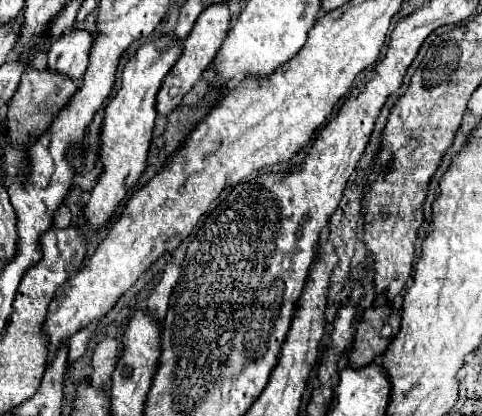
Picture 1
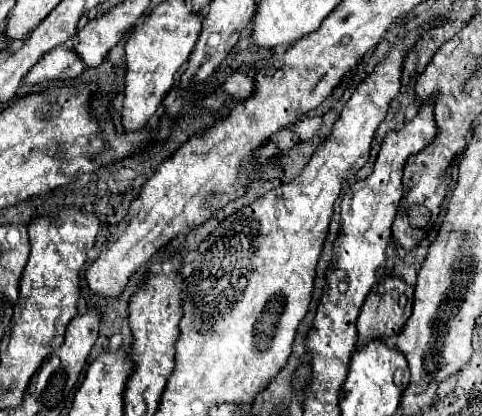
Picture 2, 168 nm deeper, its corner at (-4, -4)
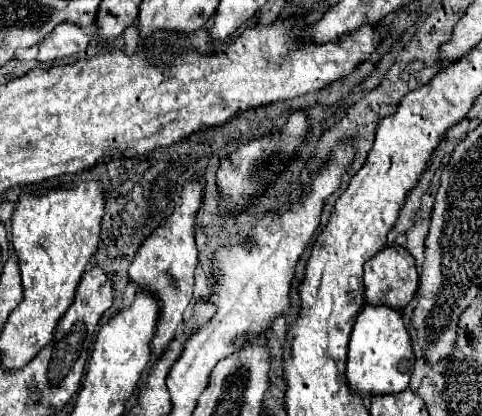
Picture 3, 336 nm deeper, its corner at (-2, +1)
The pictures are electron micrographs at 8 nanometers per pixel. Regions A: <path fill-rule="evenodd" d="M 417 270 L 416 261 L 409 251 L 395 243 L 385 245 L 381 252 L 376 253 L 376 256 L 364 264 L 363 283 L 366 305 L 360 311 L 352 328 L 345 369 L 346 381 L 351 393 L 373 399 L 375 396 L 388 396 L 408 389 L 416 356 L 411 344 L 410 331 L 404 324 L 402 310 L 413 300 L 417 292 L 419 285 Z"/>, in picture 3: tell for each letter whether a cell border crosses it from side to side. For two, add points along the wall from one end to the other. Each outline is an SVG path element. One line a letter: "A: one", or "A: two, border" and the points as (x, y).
A: two, border (366, 304), (371, 303), (374, 306), (383, 304), (394, 310), (401, 311)

